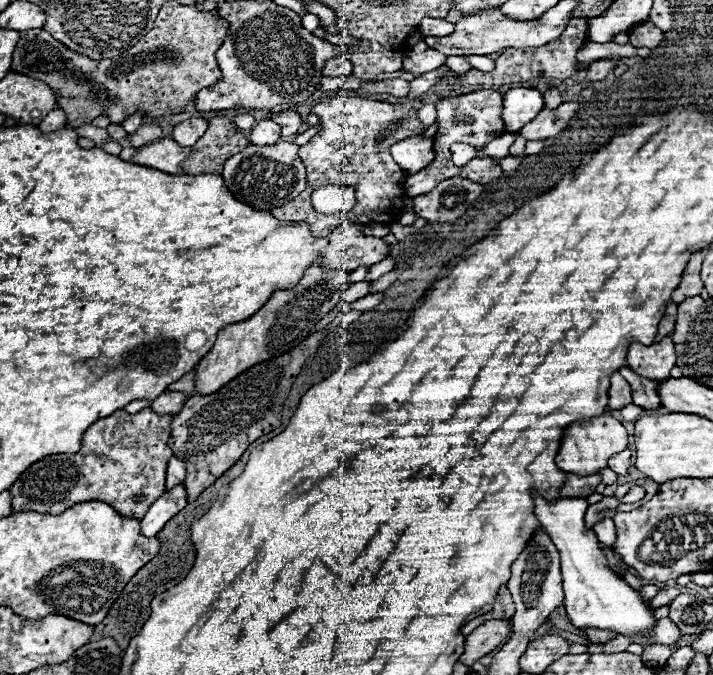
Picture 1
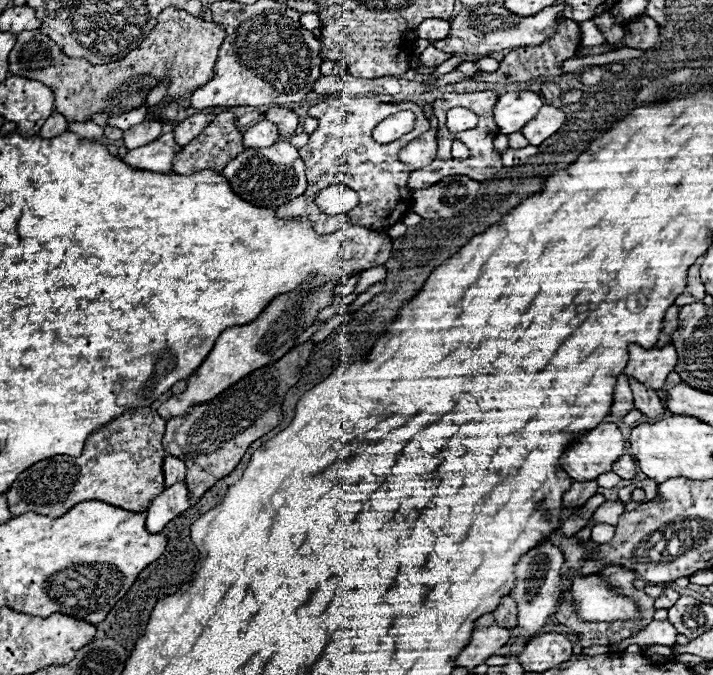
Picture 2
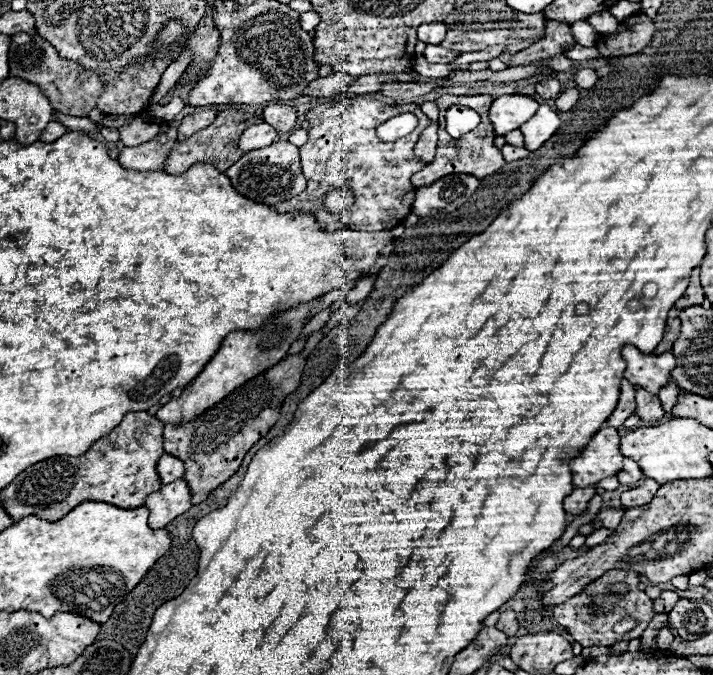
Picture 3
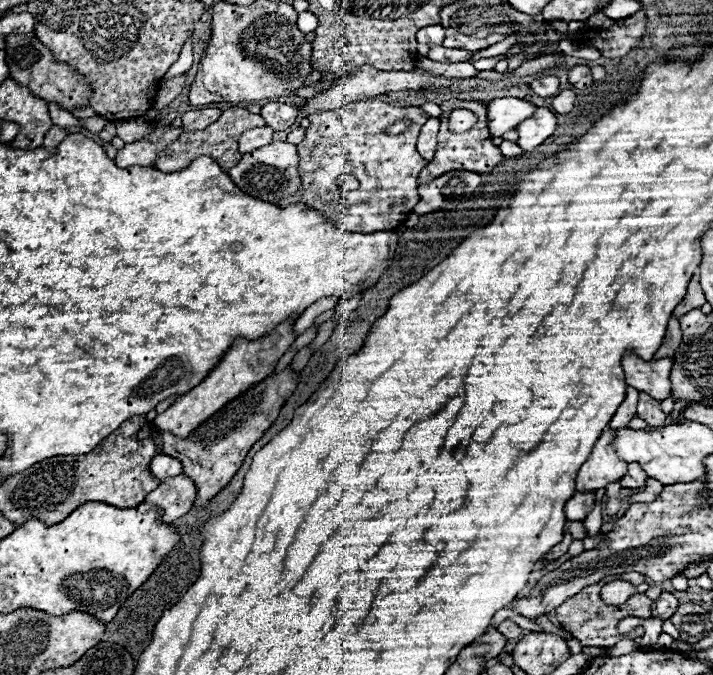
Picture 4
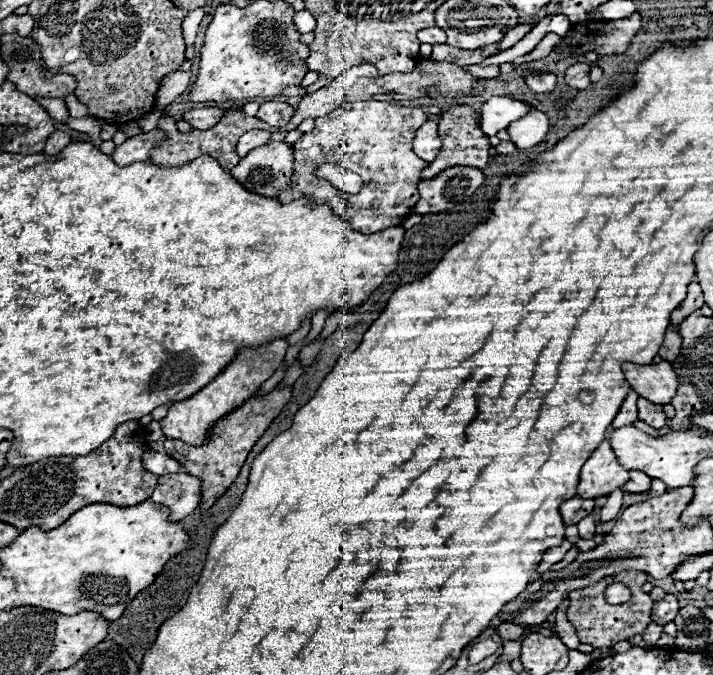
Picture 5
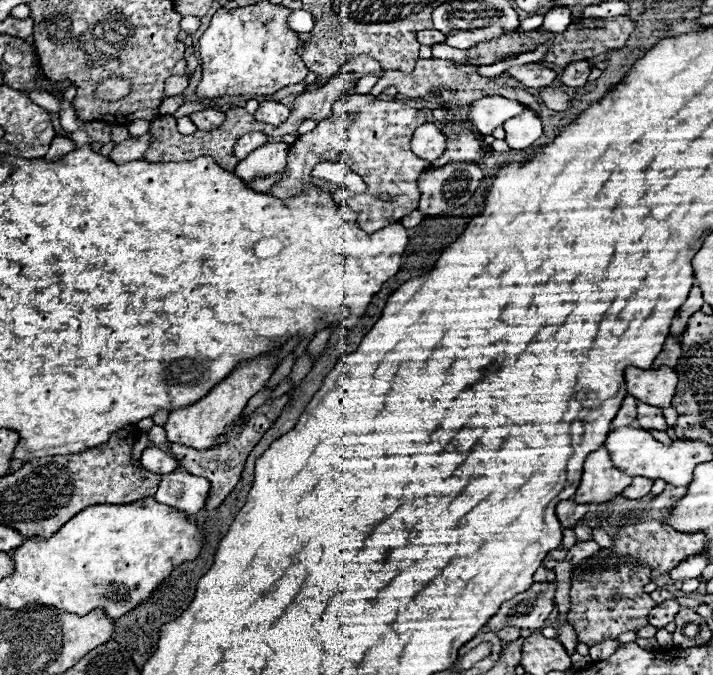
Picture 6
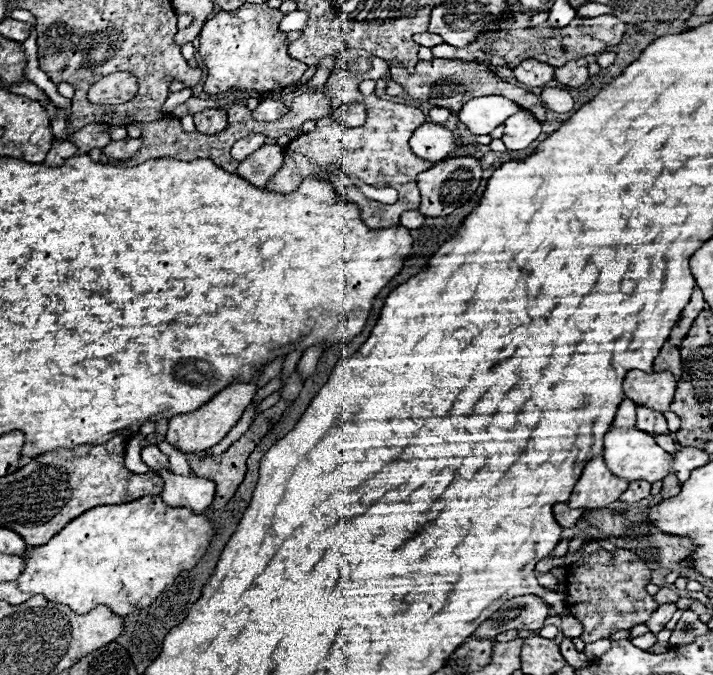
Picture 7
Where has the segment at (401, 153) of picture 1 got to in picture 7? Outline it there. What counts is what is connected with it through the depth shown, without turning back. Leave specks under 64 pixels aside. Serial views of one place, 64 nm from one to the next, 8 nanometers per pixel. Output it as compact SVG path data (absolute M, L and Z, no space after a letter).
M424 122L422 126L418 126L410 138L410 148L416 156L436 164L446 160L458 144L458 138L452 130L448 130L442 124L434 124L434 122Z

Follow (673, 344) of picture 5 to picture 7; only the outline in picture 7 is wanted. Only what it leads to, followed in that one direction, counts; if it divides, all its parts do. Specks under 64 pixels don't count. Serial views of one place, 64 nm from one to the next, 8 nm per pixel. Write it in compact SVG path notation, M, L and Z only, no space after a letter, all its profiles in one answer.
M666 344L666 346L660 350L658 358L654 360L654 370L656 370L656 372L672 372L672 374L676 376L676 380L680 380L680 376L682 376L680 350L674 348L674 346L670 346L670 344Z

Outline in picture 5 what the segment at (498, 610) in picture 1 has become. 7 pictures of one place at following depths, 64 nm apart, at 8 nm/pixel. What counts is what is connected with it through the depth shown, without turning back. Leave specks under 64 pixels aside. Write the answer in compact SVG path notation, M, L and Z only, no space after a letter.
M510 622L500 624L496 630L498 630L498 634L500 634L502 640L518 640L522 636L522 632L524 632L524 628L520 628L516 624L510 624Z

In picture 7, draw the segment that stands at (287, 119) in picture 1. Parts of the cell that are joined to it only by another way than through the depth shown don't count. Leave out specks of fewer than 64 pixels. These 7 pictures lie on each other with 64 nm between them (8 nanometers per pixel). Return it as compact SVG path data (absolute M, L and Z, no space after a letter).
M272 98L260 100L258 108L252 110L252 116L262 122L274 122L274 120L282 118L284 114L288 114L288 108L280 100L272 100Z

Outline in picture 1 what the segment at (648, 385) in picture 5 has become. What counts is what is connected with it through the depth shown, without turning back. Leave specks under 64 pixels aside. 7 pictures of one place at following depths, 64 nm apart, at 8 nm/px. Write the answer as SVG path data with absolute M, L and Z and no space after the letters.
M666 336L660 344L652 344L652 346L634 342L630 344L626 362L634 374L648 378L656 384L662 384L664 380L668 380L670 370L676 366L674 342L670 336Z

